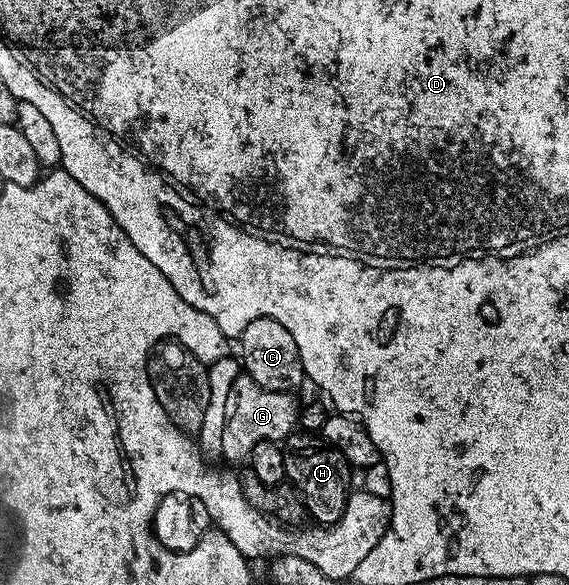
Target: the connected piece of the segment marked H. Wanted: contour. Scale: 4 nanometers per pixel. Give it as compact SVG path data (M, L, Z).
M291 433L282 446L286 482L302 495L307 515L319 526L332 526L344 515L346 500L351 494L352 467L347 458L325 438L314 434Z

